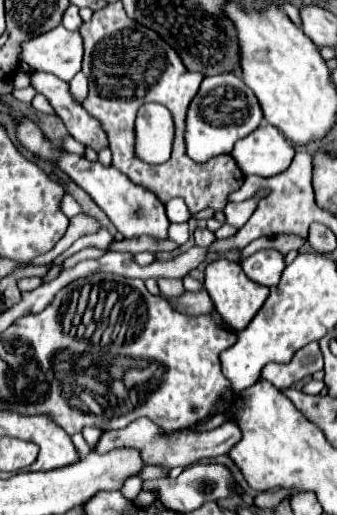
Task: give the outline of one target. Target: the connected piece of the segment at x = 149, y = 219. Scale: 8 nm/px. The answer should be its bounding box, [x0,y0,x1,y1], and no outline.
[18,118,168,240]

